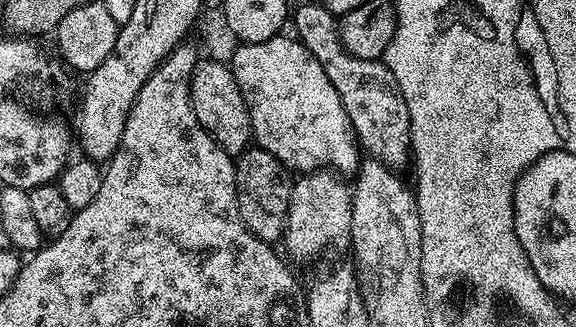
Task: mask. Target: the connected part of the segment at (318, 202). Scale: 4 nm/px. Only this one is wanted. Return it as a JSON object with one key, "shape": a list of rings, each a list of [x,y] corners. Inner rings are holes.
{"shape":[[[328,169],[302,174],[291,189],[283,244],[295,258],[313,259],[323,254],[332,243],[344,244],[348,240],[352,212],[353,193],[350,184],[340,174]]]}

